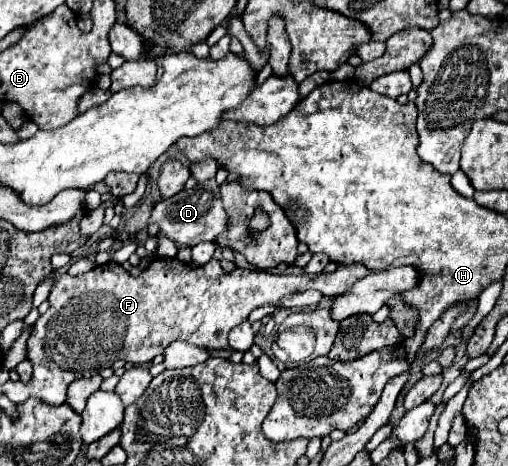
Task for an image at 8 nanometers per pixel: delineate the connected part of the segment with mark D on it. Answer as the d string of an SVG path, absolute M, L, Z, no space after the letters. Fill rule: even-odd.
M209 179L205 183L197 183L193 189L183 189L181 193L159 201L149 215L147 225L151 223L157 223L159 233L181 247L191 247L201 241L213 241L221 233L221 229L227 227L227 213L219 199L219 185L215 183L215 179Z

